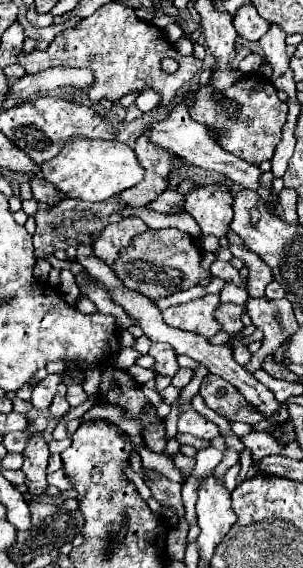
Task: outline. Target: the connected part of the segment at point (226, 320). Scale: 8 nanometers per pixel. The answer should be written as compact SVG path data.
M221 303L219 309L215 311L215 319L221 323L221 329L229 335L237 335L243 329L241 323L241 313L243 307L241 305L233 305L233 303Z

